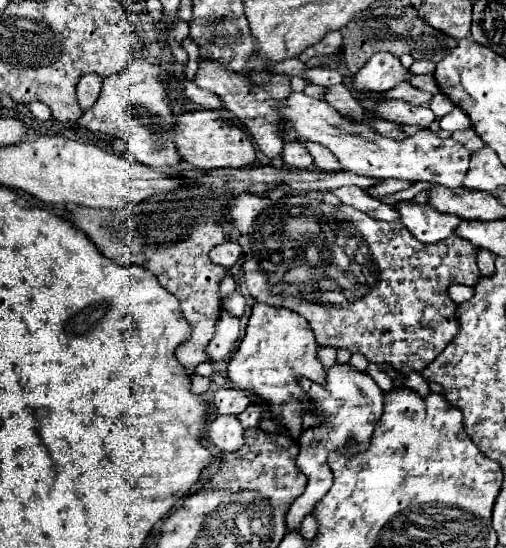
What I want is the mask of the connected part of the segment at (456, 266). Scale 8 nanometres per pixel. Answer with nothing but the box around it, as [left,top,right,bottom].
[224,194,480,374]

